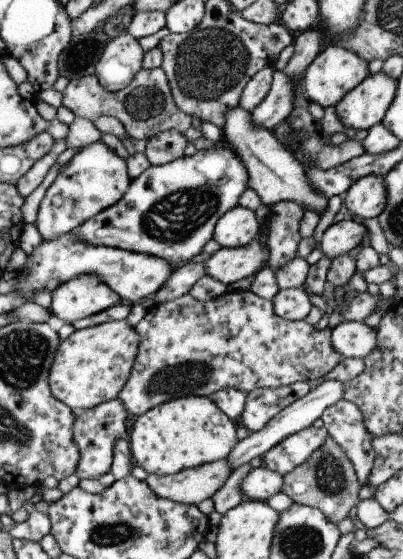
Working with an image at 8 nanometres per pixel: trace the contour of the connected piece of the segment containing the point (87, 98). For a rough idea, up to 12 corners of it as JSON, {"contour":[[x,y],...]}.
{"contour":[[139,70],[107,92],[89,75],[69,81],[62,106],[91,122],[117,119],[145,140],[183,134],[163,70]]}

